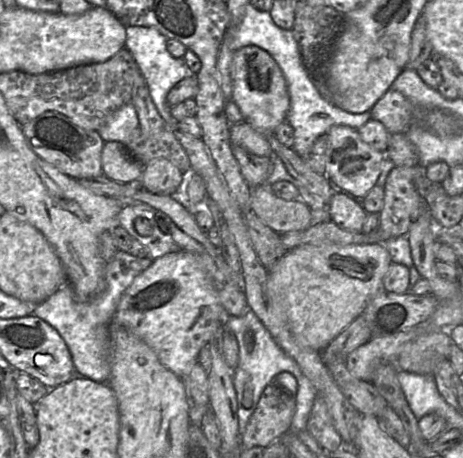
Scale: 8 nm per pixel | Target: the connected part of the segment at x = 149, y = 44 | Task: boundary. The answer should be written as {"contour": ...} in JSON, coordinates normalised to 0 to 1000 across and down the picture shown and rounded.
{"contour":[[[272,57],[270,103],[287,120],[305,162],[322,190],[324,210],[354,260],[359,275],[384,282],[384,264],[369,249],[369,234],[361,225],[365,199],[410,162],[410,151],[395,127],[374,124],[361,107],[361,85],[328,59]]]}

